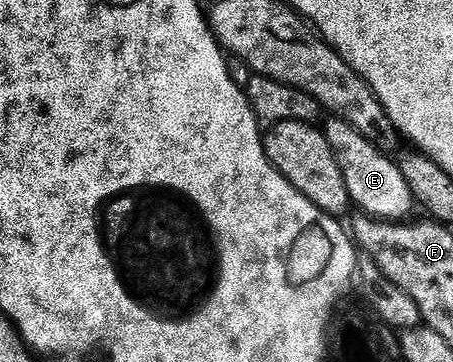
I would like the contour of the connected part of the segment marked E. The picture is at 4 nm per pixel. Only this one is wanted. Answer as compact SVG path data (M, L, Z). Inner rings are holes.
M334 117L322 124L323 136L329 141L333 153L337 157L337 165L341 165L341 173L345 177L345 185L351 194L351 202L362 214L373 215L377 219L403 221L413 208L413 200L409 193L409 185L405 185L405 177L401 173L398 162L390 154L378 151L353 125Z

